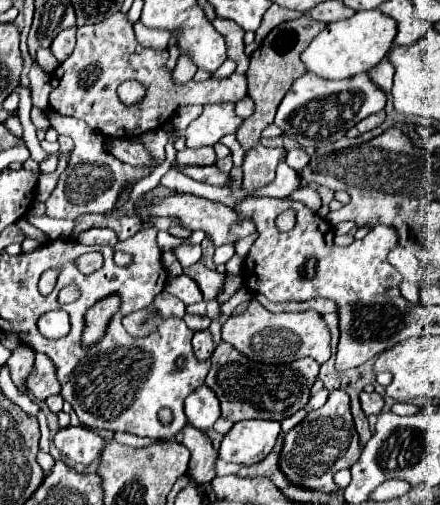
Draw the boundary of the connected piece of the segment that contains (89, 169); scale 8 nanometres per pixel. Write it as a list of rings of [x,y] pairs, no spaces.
[[[52,113],[52,127],[56,131],[60,131],[62,135],[70,135],[74,139],[74,143],[76,143],[76,147],[74,147],[74,151],[70,155],[68,167],[60,175],[56,189],[52,191],[52,195],[46,201],[46,215],[54,217],[54,219],[76,219],[76,217],[86,215],[86,213],[106,213],[106,211],[112,211],[116,201],[120,199],[120,195],[124,193],[126,187],[132,187],[142,177],[150,175],[154,171],[154,167],[164,163],[166,133],[162,133],[160,129],[148,131],[148,133],[138,137],[140,145],[144,145],[146,151],[152,157],[150,165],[132,167],[128,163],[118,161],[114,155],[106,153],[104,147],[102,147],[102,133],[90,129],[80,119],[62,117],[58,113]]]

